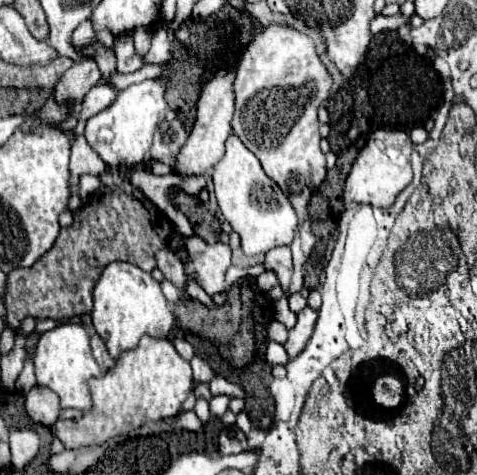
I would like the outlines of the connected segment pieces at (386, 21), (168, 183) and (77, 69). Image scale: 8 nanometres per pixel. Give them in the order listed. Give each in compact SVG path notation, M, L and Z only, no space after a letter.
M377 15L373 21L371 21L371 31L373 33L379 33L383 29L395 29L395 17L383 17L383 15Z
M129 171L129 181L139 187L149 199L153 199L153 203L165 199L165 191L173 185L179 185L179 179L173 175L153 175L147 171Z
M79 59L55 85L55 97L57 101L65 101L65 99L77 101L99 81L101 81L101 71L97 63L89 59Z

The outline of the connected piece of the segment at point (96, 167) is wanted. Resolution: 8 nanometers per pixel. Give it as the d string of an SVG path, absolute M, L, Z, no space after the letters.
M77 137L73 147L71 147L71 163L69 163L69 171L71 171L71 177L69 177L69 191L71 191L71 197L75 199L75 185L79 183L79 177L83 173L91 173L91 175L99 175L101 171L105 171L105 163L99 159L99 155L87 145L85 137Z

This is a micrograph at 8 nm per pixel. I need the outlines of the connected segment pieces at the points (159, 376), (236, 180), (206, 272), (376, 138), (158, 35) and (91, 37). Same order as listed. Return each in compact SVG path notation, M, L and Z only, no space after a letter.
M145 335L139 341L139 347L121 353L115 367L109 369L101 379L91 379L89 389L93 409L81 419L59 419L55 423L55 437L65 445L65 449L103 445L111 437L131 431L131 427L177 417L191 387L191 365L179 357L173 343L169 339L153 339Z
M235 135L229 137L225 157L215 165L213 185L219 209L233 231L239 233L241 249L247 257L257 257L261 253L267 253L269 249L293 243L295 231L299 227L295 209L291 207L279 185L265 175L259 159Z
M175 233L169 247L185 247L189 251L189 259L183 267L209 295L225 291L225 271L231 265L231 247L227 243L217 241L215 245L209 245L197 235L183 237Z
M377 129L371 133L367 145L359 151L347 181L343 199L355 201L355 203L367 203L371 207L391 207L397 199L397 195L411 183L411 139L405 131L391 131L391 129Z
M161 21L159 27L155 29L155 35L153 35L153 41L151 41L151 49L149 53L145 55L145 63L165 63L171 55L171 45L169 45L169 39L167 39L167 23Z
M85 19L85 21L73 31L73 41L75 41L75 47L85 47L85 45L91 45L91 43L95 41L95 31L93 31L91 19Z

